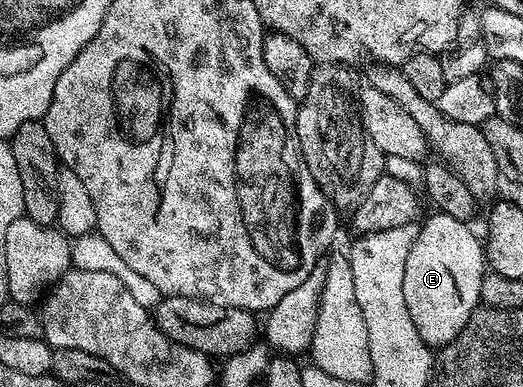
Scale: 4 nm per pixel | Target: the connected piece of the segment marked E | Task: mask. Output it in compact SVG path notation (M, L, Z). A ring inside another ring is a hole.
M436 212L428 221L420 224L418 238L414 238L414 246L410 246L410 254L406 258L406 274L402 278L406 310L410 310L410 318L414 318L414 326L420 331L420 337L433 350L454 342L454 338L462 334L470 314L481 303L482 278L486 274L484 245L481 237L475 236L468 227L465 221L450 218L444 212Z

